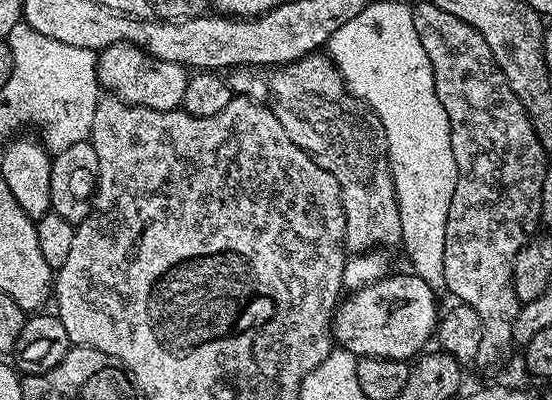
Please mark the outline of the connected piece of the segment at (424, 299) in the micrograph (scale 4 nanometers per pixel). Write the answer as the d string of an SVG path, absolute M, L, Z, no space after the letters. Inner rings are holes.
M412 271L380 277L361 289L353 289L338 304L331 320L331 337L354 358L378 357L409 361L430 344L439 320L434 290Z

